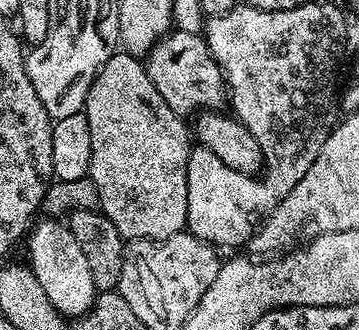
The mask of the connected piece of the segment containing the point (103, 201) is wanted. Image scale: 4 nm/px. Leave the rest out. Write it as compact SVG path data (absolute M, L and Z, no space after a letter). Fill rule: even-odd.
M117 51L101 67L101 71L93 79L89 87L89 95L85 112L89 119L89 140L93 142L93 151L91 152L91 172L89 174L92 183L97 187L99 196L99 209L117 227L117 231L125 239L138 239L140 241L164 241L173 235L184 232L187 228L187 208L189 207L189 187L187 186L186 165L189 163L191 150L193 148L193 137L189 132L187 125L182 116L157 95L157 87L149 79L144 62L136 54L126 51Z

